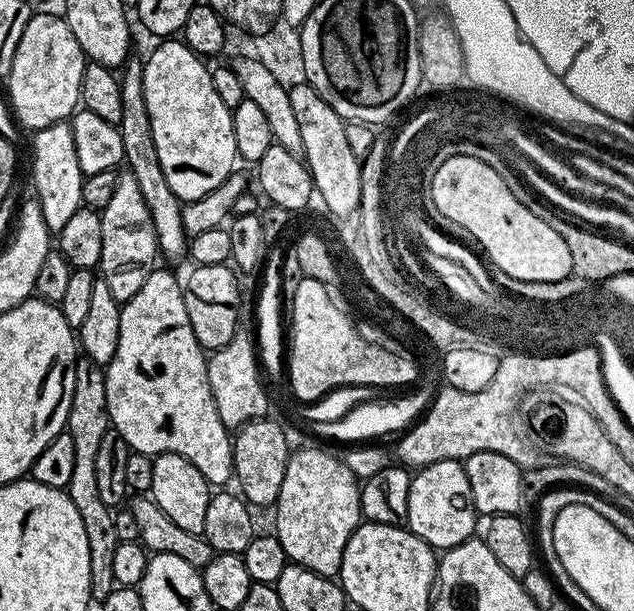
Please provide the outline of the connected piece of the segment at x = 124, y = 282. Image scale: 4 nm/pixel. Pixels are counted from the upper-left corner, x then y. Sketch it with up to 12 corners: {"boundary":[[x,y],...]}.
{"boundary":[[129,172],[100,211],[100,278],[132,300],[159,261],[144,196]]}

